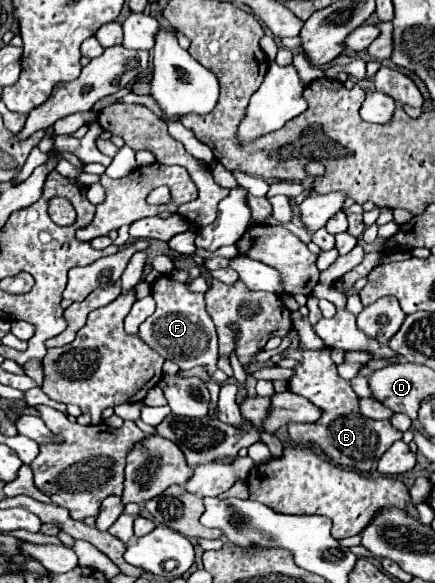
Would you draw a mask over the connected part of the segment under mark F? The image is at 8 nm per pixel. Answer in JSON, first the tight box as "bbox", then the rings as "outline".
{"bbox":[139,274,227,382],"outline":[[[165,274],[153,282],[153,298],[157,302],[157,310],[139,326],[139,336],[151,348],[159,350],[159,354],[177,362],[181,370],[205,366],[215,382],[225,382],[227,376],[217,368],[217,330],[211,316],[205,310],[203,294],[189,292],[187,284],[175,282],[171,276]]]}

